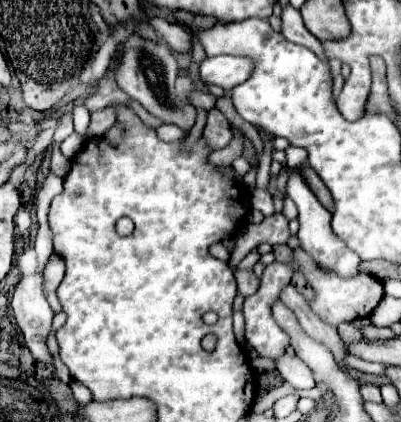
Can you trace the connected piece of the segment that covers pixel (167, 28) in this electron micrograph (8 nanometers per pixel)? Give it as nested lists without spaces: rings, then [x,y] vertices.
[[[150,18],[150,26],[156,30],[158,38],[164,38],[172,50],[188,52],[190,50],[190,34],[182,26],[174,26],[164,18]]]

